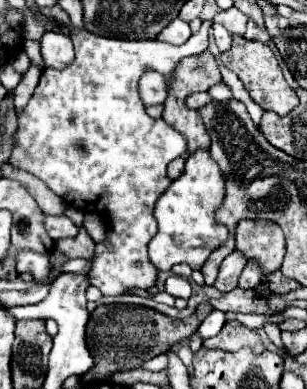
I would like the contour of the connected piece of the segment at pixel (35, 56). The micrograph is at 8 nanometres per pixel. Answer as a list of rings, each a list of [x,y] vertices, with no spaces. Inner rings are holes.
[[[26,40],[26,42],[24,42],[24,50],[26,50],[26,54],[30,56],[32,64],[44,68],[44,66],[42,66],[42,58],[40,58],[40,42],[38,42],[38,40]]]

